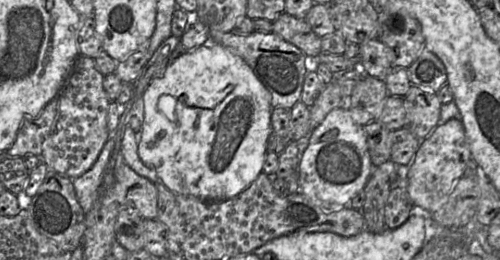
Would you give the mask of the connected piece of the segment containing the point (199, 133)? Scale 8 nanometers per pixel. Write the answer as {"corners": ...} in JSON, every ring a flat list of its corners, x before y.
{"corners":[[207,43,195,50,187,50,168,65,162,76,154,78,143,94,144,120,138,144,138,155,143,163,155,171,159,182,179,195,203,201,233,198,248,188,261,174,267,154,266,145,271,133,271,94,256,77,250,66,237,54,219,44]]}

